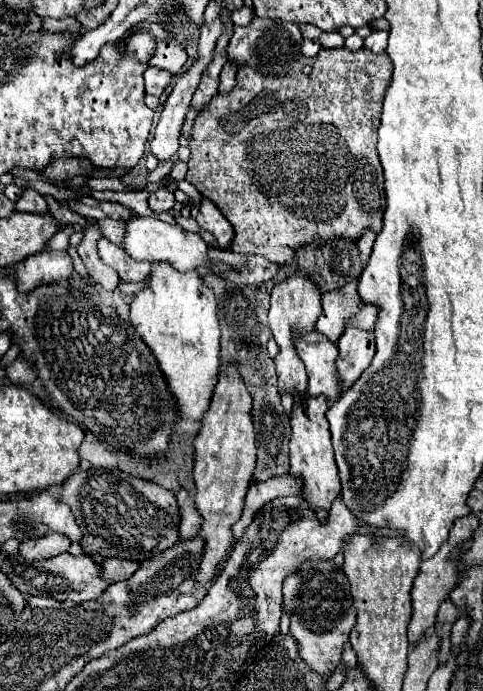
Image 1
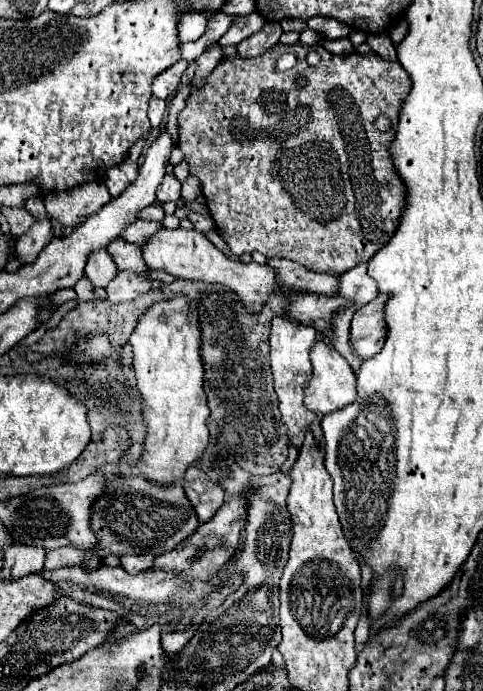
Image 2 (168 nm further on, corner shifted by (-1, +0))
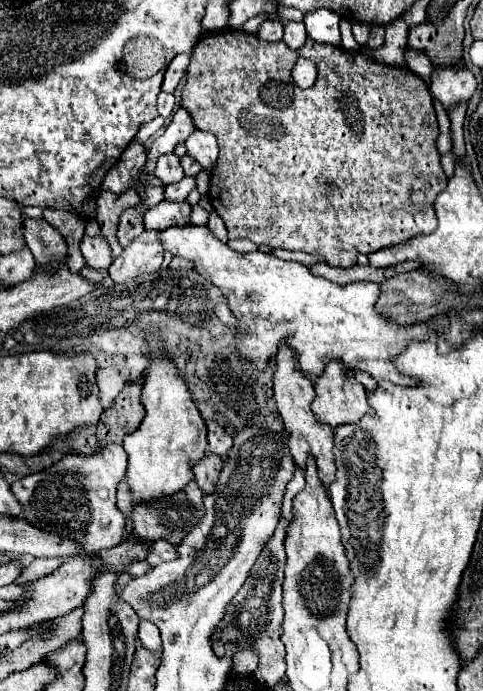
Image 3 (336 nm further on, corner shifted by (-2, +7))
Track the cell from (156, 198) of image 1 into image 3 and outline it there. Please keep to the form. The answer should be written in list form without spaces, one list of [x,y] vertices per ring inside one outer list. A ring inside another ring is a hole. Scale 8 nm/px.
[[[165,154],[165,156],[159,156],[157,160],[157,166],[155,166],[155,176],[165,184],[175,184],[179,182],[185,174],[183,174],[183,168],[179,164],[179,158],[175,154]]]

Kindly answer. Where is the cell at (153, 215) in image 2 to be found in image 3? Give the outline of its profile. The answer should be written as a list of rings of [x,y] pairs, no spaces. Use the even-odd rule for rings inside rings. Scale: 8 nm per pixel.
[[[185,176],[181,182],[165,188],[165,200],[169,200],[169,202],[183,202],[193,188],[195,188],[195,178]]]

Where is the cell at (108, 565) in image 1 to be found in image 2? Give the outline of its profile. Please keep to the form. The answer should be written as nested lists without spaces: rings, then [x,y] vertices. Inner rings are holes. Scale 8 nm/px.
[[[124,555],[122,557],[122,567],[132,575],[136,575],[136,573],[140,573],[144,569],[150,569],[152,565],[154,565],[152,555]]]

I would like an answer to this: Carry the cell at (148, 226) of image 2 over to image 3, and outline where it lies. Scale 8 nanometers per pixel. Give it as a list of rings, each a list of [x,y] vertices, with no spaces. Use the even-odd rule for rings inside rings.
[[[161,200],[155,208],[147,210],[143,216],[145,230],[163,230],[169,226],[183,226],[189,222],[191,206],[187,202],[167,202]]]

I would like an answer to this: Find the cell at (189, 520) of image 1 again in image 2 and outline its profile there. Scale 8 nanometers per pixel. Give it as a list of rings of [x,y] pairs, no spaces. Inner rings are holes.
[[[192,465],[186,471],[186,477],[182,481],[184,491],[188,499],[192,501],[200,523],[206,523],[214,517],[216,509],[224,503],[224,489],[218,485],[214,475],[202,471],[198,465]]]

